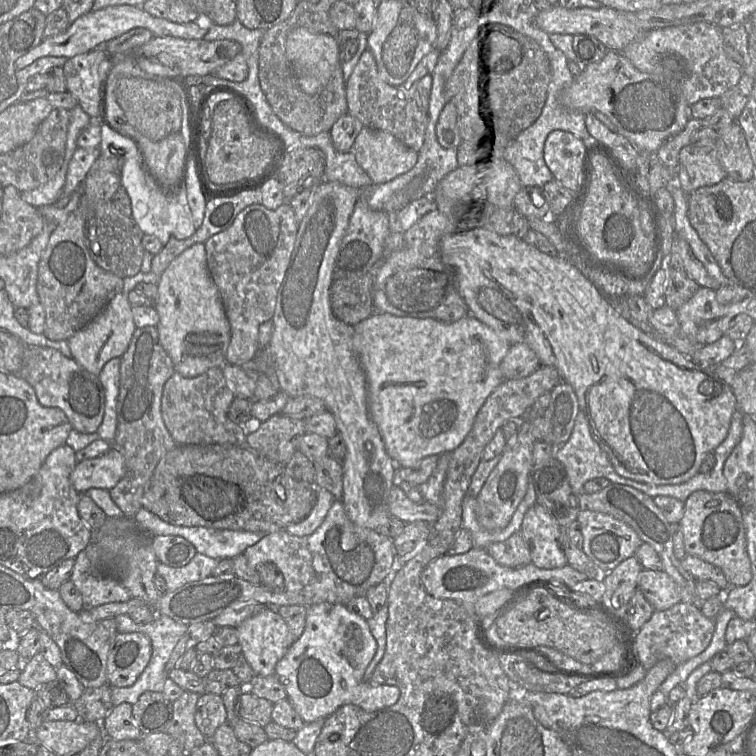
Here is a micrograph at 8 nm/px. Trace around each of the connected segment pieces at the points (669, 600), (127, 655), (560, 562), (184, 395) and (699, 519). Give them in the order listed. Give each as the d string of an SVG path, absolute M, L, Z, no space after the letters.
M642 569L637 588L641 590L654 611L663 611L681 602L679 588L665 571Z
M117 633L107 658L107 684L132 686L148 665L151 654L152 644L146 634Z
M539 504L525 513L521 533L536 567L555 569L568 564L560 541L560 526Z
M221 367L185 378L174 372L166 381L161 396L161 414L164 424L177 445L231 445L246 447L246 430L228 417L235 398L228 388Z
M693 492L684 503L684 513L679 523L686 554L720 568L730 586L745 586L751 581L752 570L742 513L738 503L728 492Z

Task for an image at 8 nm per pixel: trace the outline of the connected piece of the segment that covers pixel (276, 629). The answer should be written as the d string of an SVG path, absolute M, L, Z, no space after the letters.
M273 607L247 618L238 627L241 654L257 676L275 675L275 667L293 644L288 626Z

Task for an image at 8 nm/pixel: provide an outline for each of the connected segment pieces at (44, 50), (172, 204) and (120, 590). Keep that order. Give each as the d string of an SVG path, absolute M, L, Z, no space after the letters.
M130 5L108 6L97 11L90 11L74 22L70 23L67 30L59 35L46 37L34 49L15 62L17 70L31 65L39 58L46 56L72 58L79 54L101 48L108 41L121 36L134 28L146 28L152 32L153 37L172 36L181 39L203 39L213 22L203 13L195 22L175 23L158 18L147 13L143 8Z
M101 122L100 154L110 151L121 155L121 185L125 188L132 209L132 218L143 234L153 235L163 246L171 239L187 239L196 231L186 197L185 186L179 193L167 196L161 193L146 177L142 168L142 156L137 143L127 135L119 134L109 125Z
M84 550L75 557L69 580L81 593L83 608L93 608L112 602L127 602L132 598L129 590L119 579L94 576Z

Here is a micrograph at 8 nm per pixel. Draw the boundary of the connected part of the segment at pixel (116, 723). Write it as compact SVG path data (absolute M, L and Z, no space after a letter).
M128 703L113 706L101 723L107 738L119 741L139 740L142 737L132 716L132 706Z

